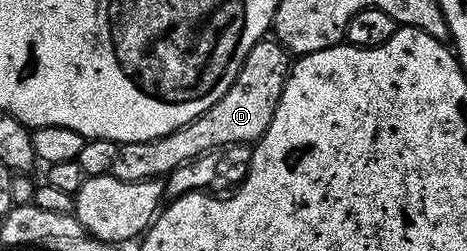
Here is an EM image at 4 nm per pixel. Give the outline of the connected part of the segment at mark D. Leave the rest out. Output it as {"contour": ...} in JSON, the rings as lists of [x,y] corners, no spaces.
{"contour":[[[261,40],[254,44],[234,84],[230,84],[226,96],[222,96],[218,104],[210,104],[210,108],[206,108],[202,116],[166,136],[154,138],[150,142],[125,142],[118,145],[118,156],[114,159],[112,175],[118,180],[131,182],[145,182],[151,178],[163,179],[182,163],[192,162],[198,156],[209,154],[217,148],[233,146],[239,142],[259,142],[266,128],[270,128],[270,120],[274,120],[274,108],[278,108],[282,88],[293,65],[293,55],[289,54],[281,42]]]}

